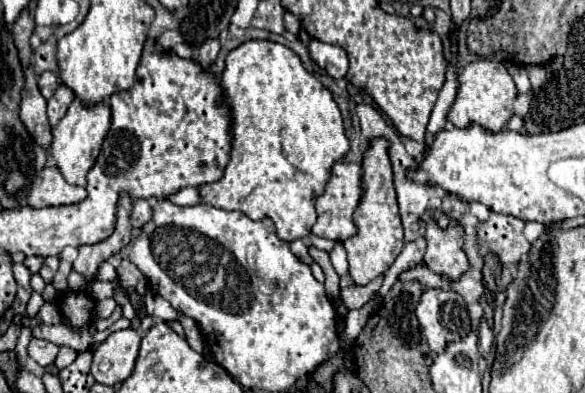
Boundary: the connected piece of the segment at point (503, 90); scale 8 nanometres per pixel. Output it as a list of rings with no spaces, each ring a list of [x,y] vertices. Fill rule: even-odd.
[[[478,59],[468,63],[460,73],[460,87],[458,87],[458,95],[456,101],[452,105],[452,109],[448,111],[448,121],[456,127],[468,127],[472,123],[498,133],[506,127],[506,123],[510,121],[510,117],[514,115],[514,99],[518,95],[516,85],[510,77],[510,73],[506,71],[506,67],[498,61],[492,59]]]

